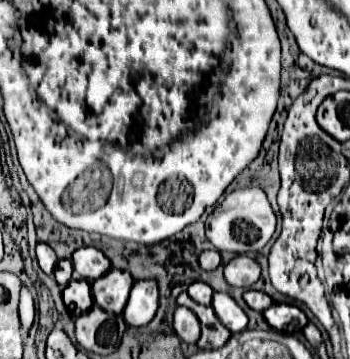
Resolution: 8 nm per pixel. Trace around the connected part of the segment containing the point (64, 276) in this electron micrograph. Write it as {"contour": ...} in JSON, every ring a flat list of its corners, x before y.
{"contour":[[63,259,63,261,59,261,57,263,57,267,55,267,55,279,57,279,57,283,61,285,61,287,65,287,69,281,71,281,71,275,73,275,73,263,69,261,69,259]]}

